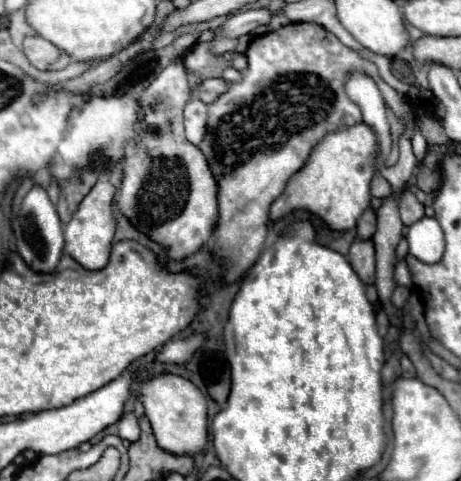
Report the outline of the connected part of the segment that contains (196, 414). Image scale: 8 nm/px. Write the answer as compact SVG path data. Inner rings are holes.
M174 374L156 376L152 380L140 382L142 404L146 418L152 424L154 438L158 446L176 456L196 456L206 450L208 444L208 418L206 418L206 400L202 392L190 382Z

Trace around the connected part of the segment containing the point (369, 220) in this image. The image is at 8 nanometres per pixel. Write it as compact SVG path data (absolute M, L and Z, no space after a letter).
M368 208L356 226L356 240L370 240L376 232L376 212L372 208Z

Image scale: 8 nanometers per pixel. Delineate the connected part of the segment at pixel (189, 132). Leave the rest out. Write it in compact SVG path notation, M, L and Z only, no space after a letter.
M190 100L184 108L184 128L186 138L192 144L200 144L202 136L206 136L206 104L202 100Z

